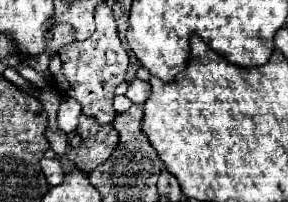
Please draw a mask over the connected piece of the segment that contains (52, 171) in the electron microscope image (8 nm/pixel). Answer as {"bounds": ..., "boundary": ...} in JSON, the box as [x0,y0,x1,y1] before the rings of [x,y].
{"bounds":[39,158,63,186],"boundary":[[[43,158],[39,164],[41,164],[41,170],[43,170],[49,186],[61,184],[61,180],[63,180],[63,166],[61,166],[61,162],[57,158],[53,158],[53,160]]]}

